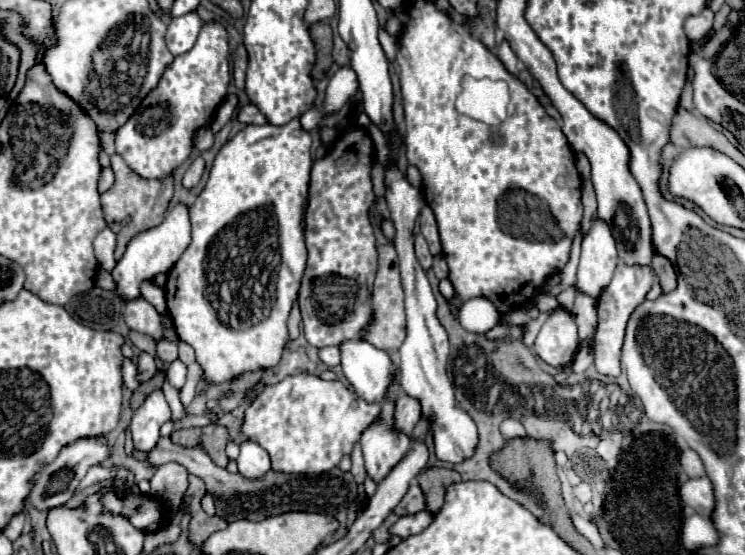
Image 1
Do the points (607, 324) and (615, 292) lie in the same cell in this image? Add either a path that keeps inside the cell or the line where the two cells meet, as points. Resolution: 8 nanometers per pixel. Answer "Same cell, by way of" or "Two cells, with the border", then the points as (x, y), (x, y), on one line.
Same cell, by way of (608, 324), (621, 308)

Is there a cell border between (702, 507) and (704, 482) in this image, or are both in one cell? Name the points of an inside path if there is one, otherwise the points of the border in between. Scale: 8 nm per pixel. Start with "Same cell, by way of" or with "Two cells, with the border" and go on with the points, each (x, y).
Same cell, by way of (697, 493)

